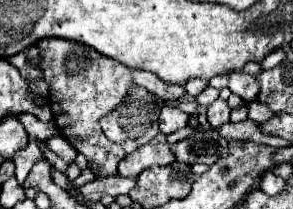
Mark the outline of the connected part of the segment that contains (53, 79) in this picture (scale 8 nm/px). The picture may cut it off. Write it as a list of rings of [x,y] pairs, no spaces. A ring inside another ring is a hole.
[[[43,39],[37,43],[43,61],[43,79],[51,85],[51,111],[53,119],[61,131],[61,135],[87,157],[89,167],[101,167],[105,175],[118,173],[119,161],[125,157],[121,155],[119,145],[111,143],[101,127],[99,119],[111,113],[123,99],[127,97],[129,89],[133,87],[133,71],[111,57],[103,57],[87,45],[71,43],[65,39]]]

